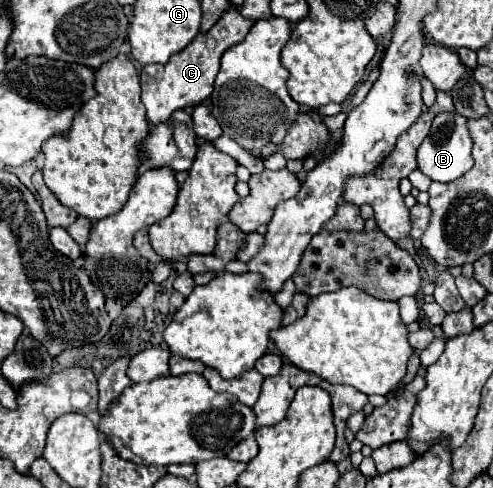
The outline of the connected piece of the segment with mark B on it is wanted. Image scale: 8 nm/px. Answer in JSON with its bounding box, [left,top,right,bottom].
[417,111,473,183]

